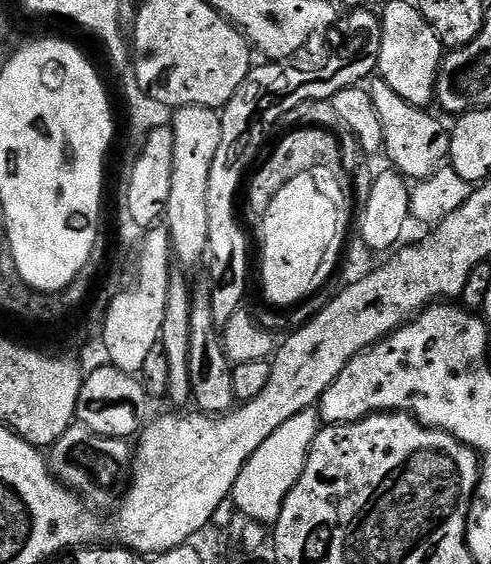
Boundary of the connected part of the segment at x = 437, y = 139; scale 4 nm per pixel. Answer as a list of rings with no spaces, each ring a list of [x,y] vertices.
[[[375,79],[370,82],[369,88],[373,107],[377,107],[377,115],[381,118],[385,157],[395,164],[392,166],[402,173],[404,178],[430,177],[448,160],[451,152],[448,130],[446,128],[443,130],[442,123],[433,114],[427,113],[431,111],[418,105],[411,105],[405,99],[401,99],[401,95],[397,95],[397,91],[389,87],[389,83]]]

